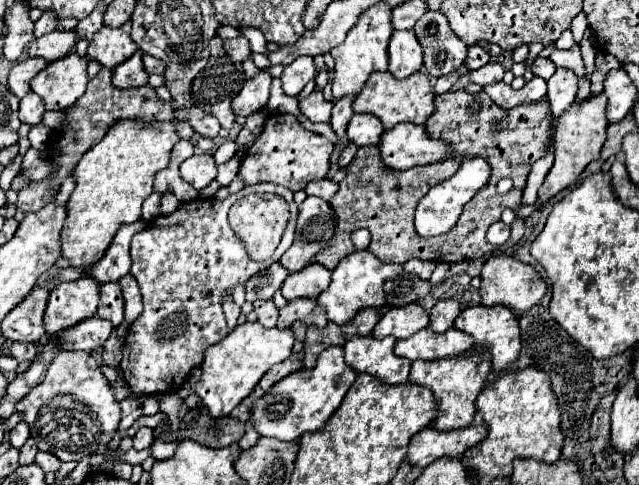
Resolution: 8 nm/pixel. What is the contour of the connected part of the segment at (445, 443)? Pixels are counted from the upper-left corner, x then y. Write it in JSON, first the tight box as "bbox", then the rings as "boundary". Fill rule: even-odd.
{"bbox":[409,423,487,467],"boundary":[[[485,423],[469,425],[465,429],[453,431],[435,431],[435,427],[427,427],[419,431],[409,443],[409,463],[415,467],[427,467],[429,463],[441,457],[461,457],[469,447],[477,445],[487,437]]]}

